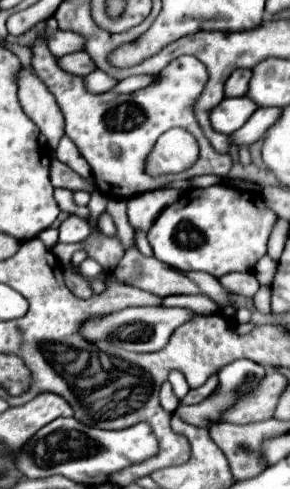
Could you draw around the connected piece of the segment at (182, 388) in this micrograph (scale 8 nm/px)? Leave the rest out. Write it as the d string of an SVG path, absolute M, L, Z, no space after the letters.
M176 369L170 373L168 381L172 383L172 387L174 387L174 393L176 393L176 397L178 397L178 399L182 399L182 397L184 397L184 395L190 391L186 377L184 377L180 371L176 371Z

